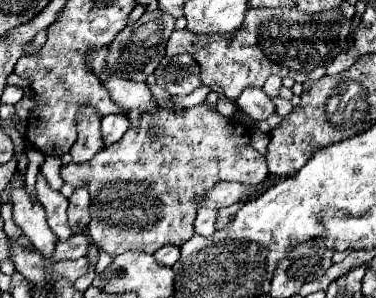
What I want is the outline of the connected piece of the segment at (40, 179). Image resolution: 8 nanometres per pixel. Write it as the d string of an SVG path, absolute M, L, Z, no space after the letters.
M41 173L37 175L37 197L47 211L47 223L51 227L51 231L59 237L59 241L67 241L71 237L71 229L67 225L67 205L69 203L61 193L53 191L47 185L47 181Z

